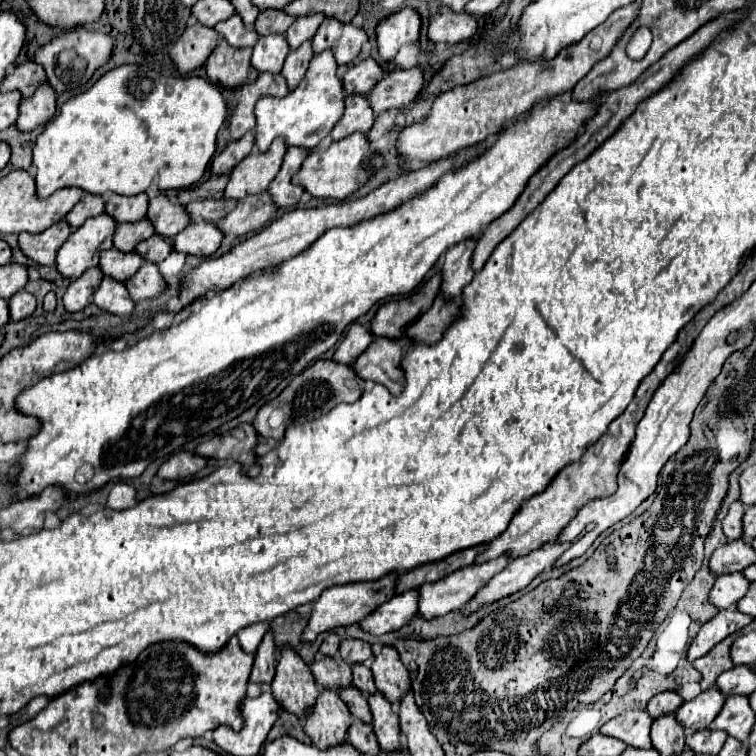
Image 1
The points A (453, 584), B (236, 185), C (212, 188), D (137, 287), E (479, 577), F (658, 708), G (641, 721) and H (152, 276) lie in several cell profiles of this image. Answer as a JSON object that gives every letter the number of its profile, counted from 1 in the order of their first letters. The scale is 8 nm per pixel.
{"A":1,"B":2,"C":3,"D":4,"E":1,"F":5,"G":6,"H":4}

